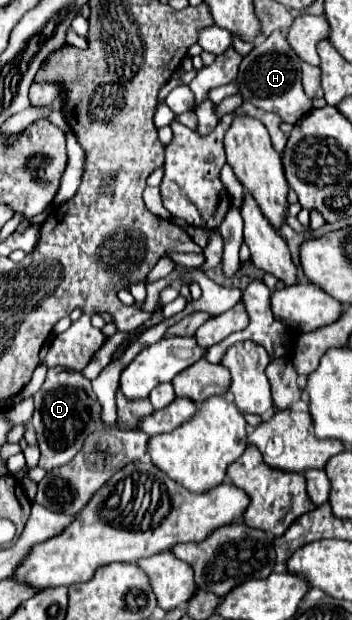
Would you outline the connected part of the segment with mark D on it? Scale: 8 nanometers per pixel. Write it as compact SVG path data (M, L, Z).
M50 368L42 390L34 396L34 428L38 434L40 446L40 464L46 470L62 466L70 462L76 452L82 448L86 436L94 432L96 424L100 422L100 402L92 390L92 382L82 372L72 372L68 368Z

